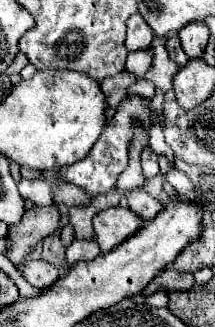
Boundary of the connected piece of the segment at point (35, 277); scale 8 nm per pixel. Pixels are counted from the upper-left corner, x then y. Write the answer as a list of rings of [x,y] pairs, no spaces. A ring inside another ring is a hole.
[[[26,259],[22,265],[22,277],[30,285],[44,289],[44,287],[50,287],[60,277],[60,271],[44,259]]]

